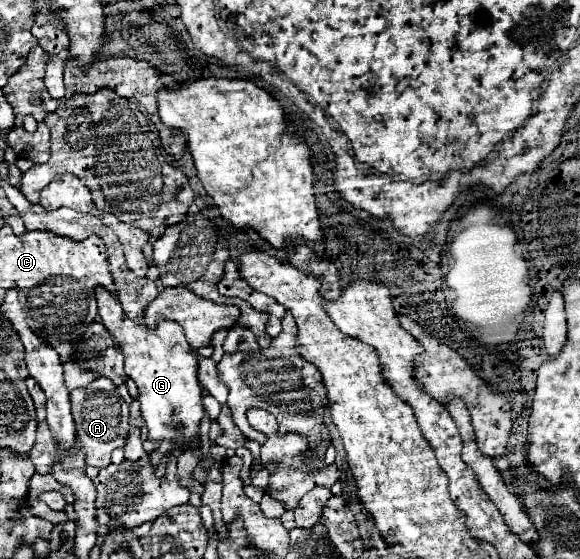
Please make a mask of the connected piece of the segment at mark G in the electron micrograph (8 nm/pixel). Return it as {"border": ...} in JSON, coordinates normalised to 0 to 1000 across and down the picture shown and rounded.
{"border":[[[178,513],[164,517],[167,542],[171,542],[171,567],[181,589],[195,599],[195,617],[209,624],[216,639],[216,667],[226,674],[240,692],[240,721],[243,721],[243,742],[250,750],[250,764],[257,767],[260,789],[305,789],[305,764],[312,764],[312,775],[319,782],[322,803],[333,807],[333,814],[350,828],[353,839],[364,835],[367,821],[360,814],[347,810],[347,778],[343,778],[343,757],[353,746],[350,728],[350,692],[340,678],[340,631],[326,621],[319,596],[305,578],[274,578],[267,592],[257,585],[243,585],[222,567],[216,567],[212,549],[205,546],[202,531],[188,528]]]}

